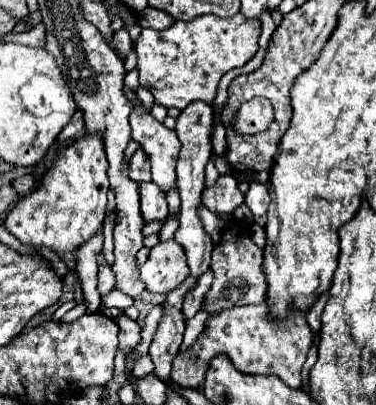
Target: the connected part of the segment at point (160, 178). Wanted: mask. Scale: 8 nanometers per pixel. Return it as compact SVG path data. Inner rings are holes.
M124 88L126 96L134 104L132 112L132 138L142 144L152 162L152 182L160 184L166 192L176 182L176 160L180 152L180 140L174 130L156 122L148 112L144 112L136 100L136 94Z

